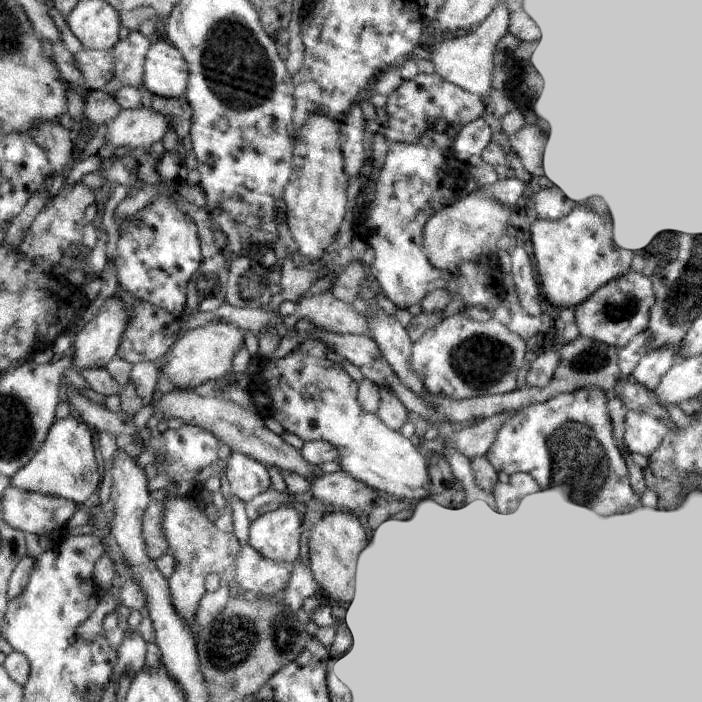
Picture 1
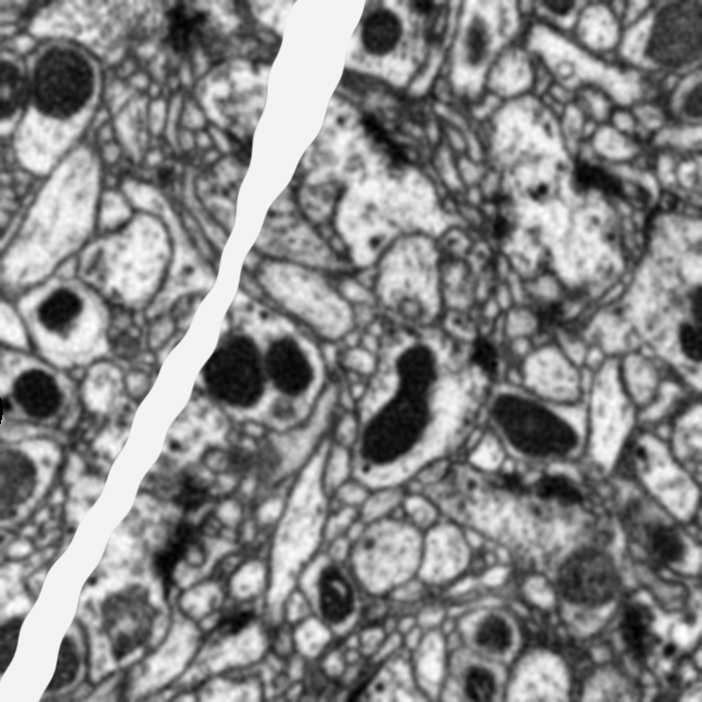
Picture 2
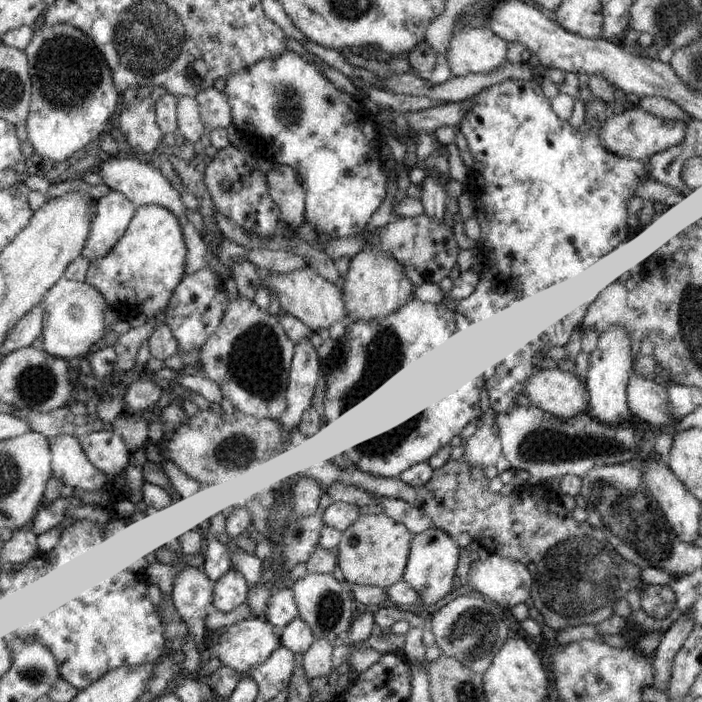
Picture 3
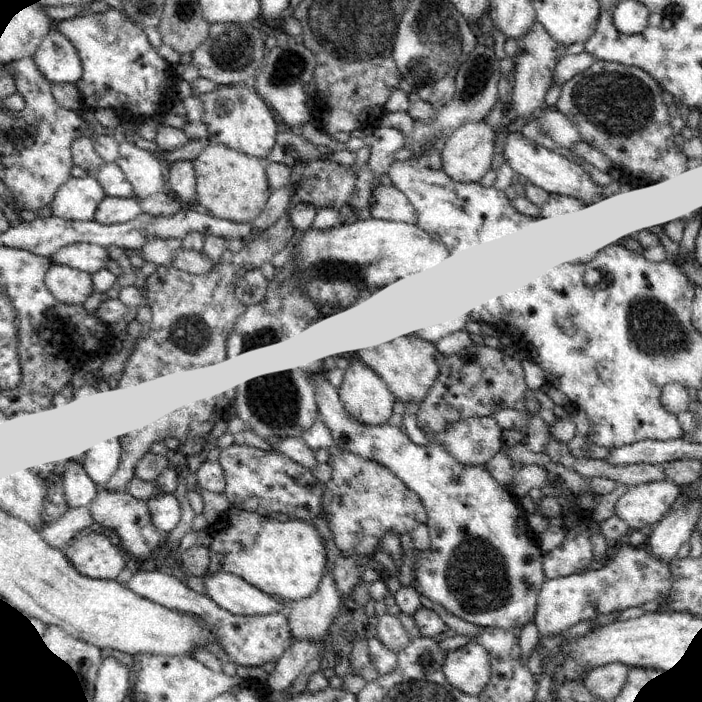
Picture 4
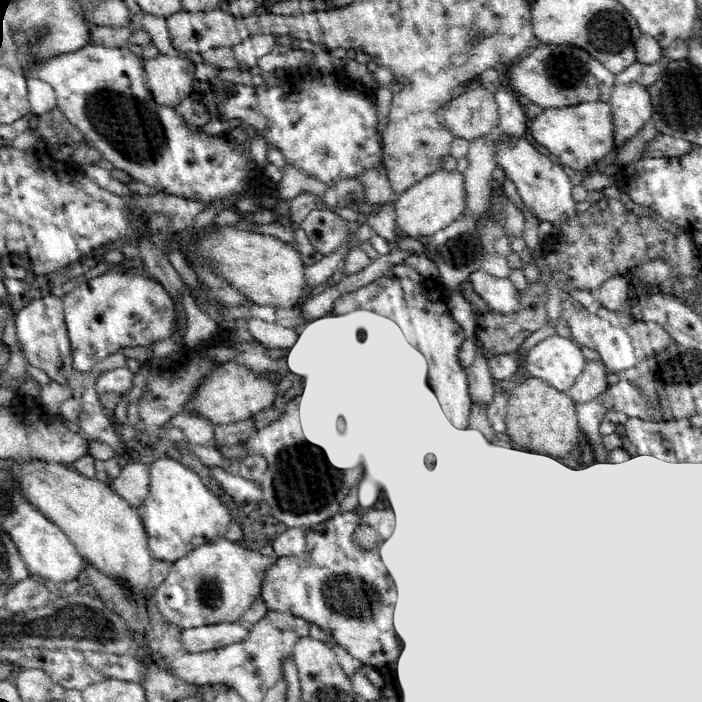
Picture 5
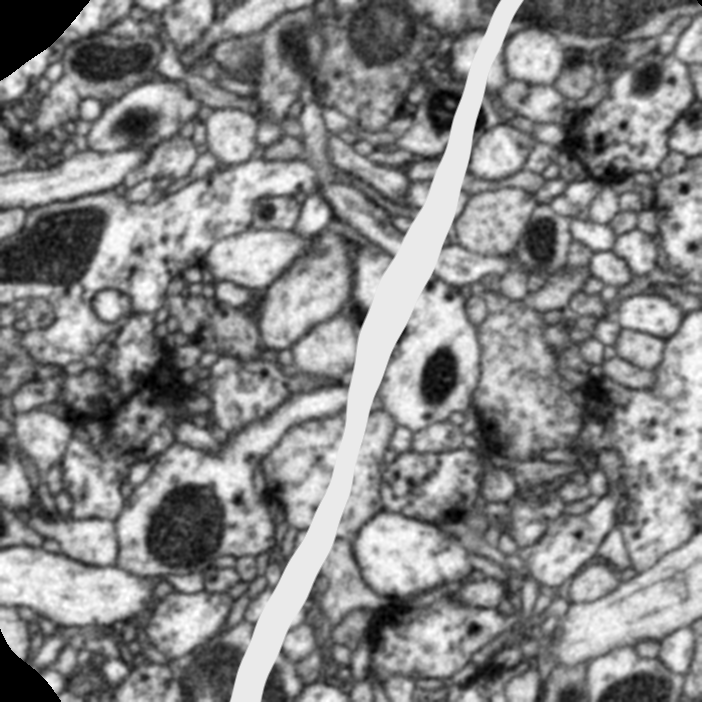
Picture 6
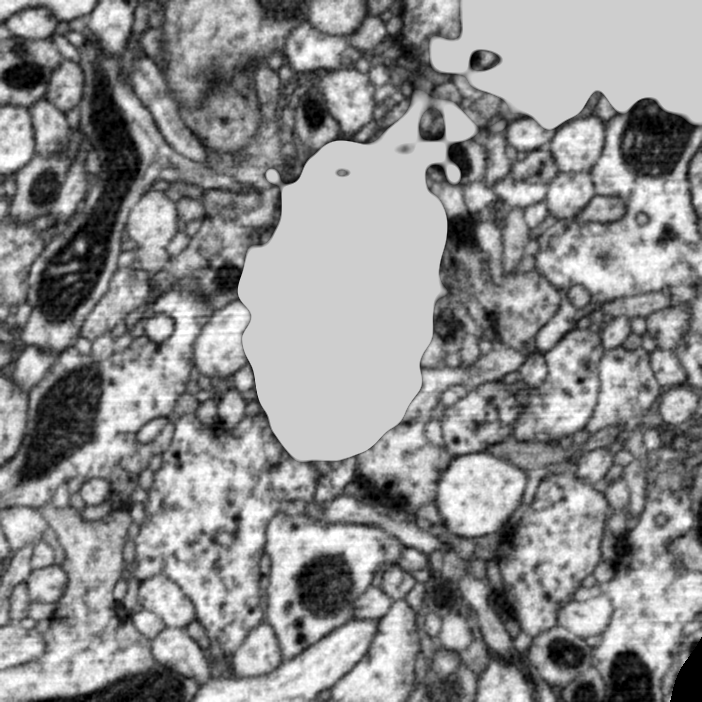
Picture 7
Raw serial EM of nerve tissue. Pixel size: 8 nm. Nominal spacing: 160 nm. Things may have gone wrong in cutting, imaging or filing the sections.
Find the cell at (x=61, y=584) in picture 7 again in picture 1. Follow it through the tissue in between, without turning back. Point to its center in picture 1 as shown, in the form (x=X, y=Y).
(x=98, y=26)

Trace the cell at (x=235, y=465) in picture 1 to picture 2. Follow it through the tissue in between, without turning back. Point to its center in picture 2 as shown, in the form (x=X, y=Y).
(x=488, y=455)

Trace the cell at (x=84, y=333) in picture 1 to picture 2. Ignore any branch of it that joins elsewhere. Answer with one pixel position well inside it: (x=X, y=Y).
(x=640, y=380)

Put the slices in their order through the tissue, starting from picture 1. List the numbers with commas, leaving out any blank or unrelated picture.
1, 5, 2, 3, 4, 6, 7

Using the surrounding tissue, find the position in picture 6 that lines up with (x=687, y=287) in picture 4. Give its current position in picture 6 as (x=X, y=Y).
(x=26, y=209)

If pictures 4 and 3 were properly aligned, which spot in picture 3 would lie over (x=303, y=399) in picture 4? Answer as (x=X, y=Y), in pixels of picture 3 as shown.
(x=283, y=351)

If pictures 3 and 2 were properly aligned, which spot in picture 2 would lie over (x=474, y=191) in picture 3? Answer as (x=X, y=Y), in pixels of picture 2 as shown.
(x=498, y=215)

